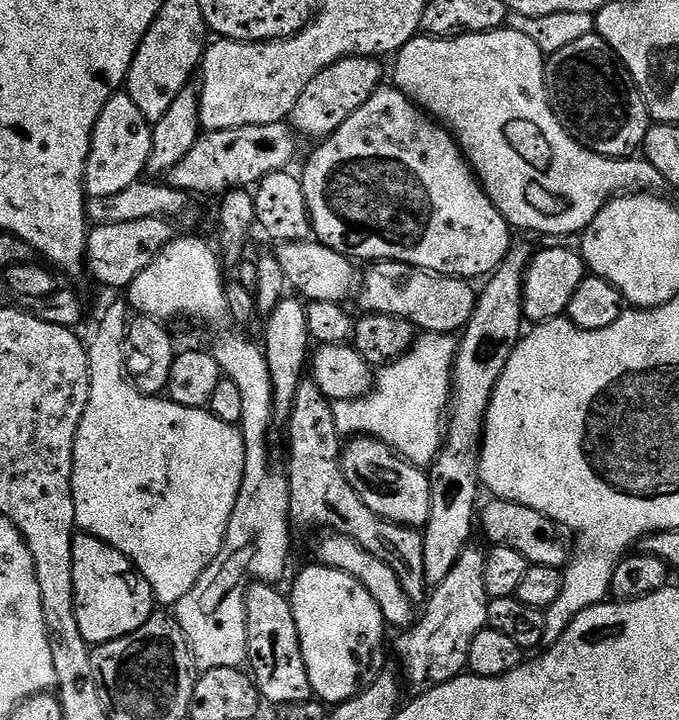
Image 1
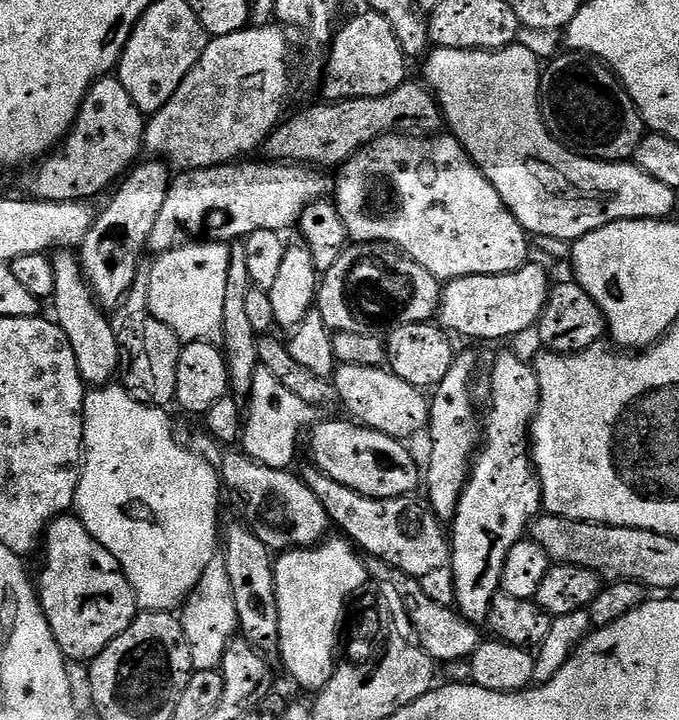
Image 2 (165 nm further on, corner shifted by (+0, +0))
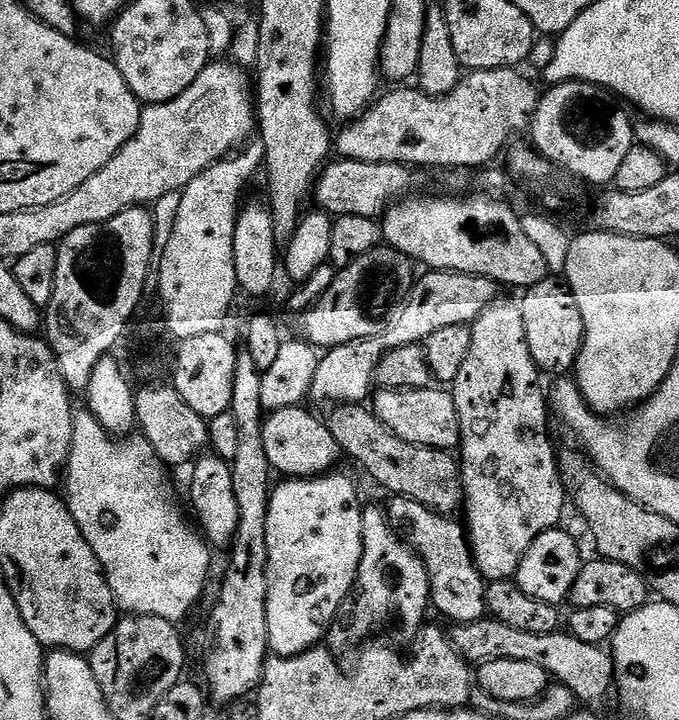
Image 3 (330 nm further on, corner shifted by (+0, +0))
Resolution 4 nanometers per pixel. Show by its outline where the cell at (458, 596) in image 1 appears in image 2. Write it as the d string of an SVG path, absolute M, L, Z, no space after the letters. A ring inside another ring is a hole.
M504 352L492 364L492 373L488 376L488 409L482 412L482 447L477 451L473 461L472 470L468 473L468 481L462 490L462 498L458 502L458 510L456 516L450 522L450 543L452 546L452 569L454 570L454 594L456 595L455 607L460 615L469 620L471 624L480 626L488 619L488 611L490 610L490 602L494 598L494 594L500 591L500 583L502 582L502 566L506 566L506 554L510 554L510 546L514 546L514 542L525 539L529 524L533 519L542 512L542 497L540 494L540 479L536 477L536 466L532 462L532 454L530 451L530 429L532 420L536 417L536 411L540 405L540 387L538 386L538 378L536 377L535 367L531 363L528 364L520 356L515 356L512 352Z

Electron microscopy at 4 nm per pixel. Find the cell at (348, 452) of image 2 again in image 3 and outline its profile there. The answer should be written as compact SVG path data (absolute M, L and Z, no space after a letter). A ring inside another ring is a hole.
M297 406L283 408L277 412L267 413L262 430L262 446L266 448L266 458L270 462L273 473L284 478L311 478L325 475L337 467L336 459L341 459L342 453L338 442L334 442L334 434L330 434L327 423L307 412L307 407Z

